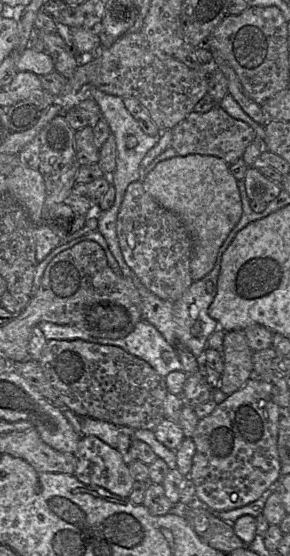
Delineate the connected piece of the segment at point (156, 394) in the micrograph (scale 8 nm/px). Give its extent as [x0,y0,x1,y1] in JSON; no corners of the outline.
[39,339,169,431]

